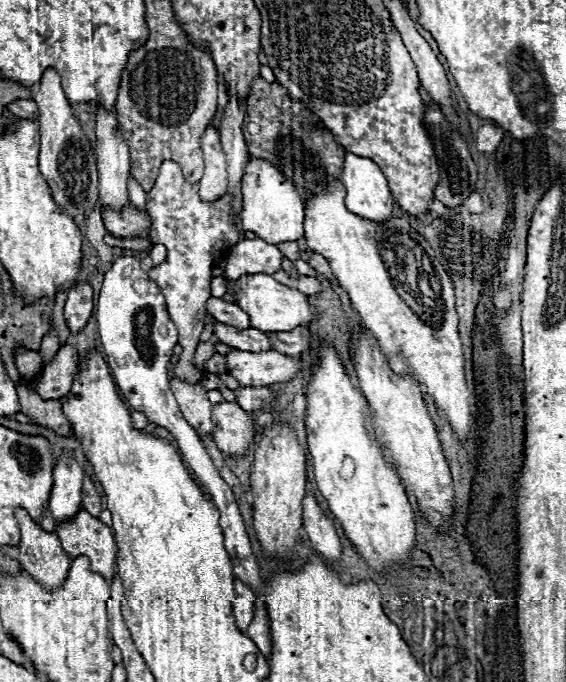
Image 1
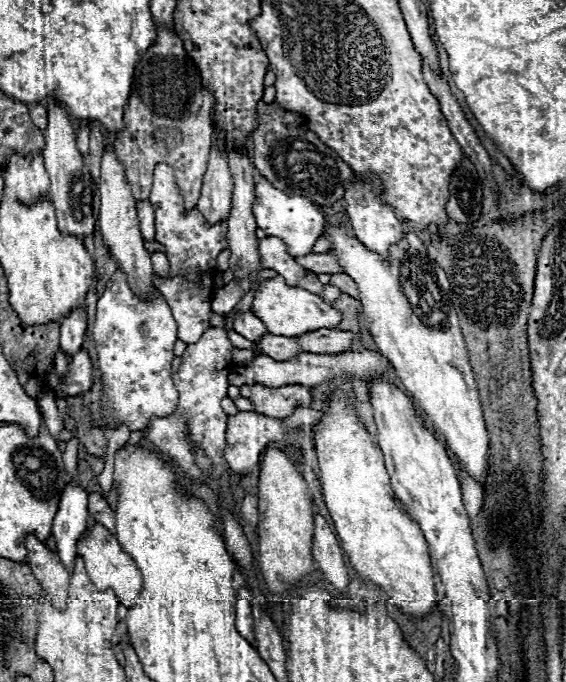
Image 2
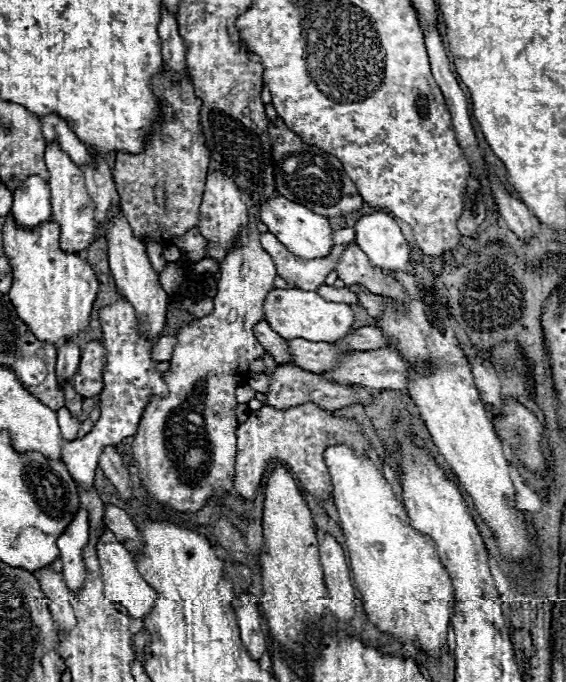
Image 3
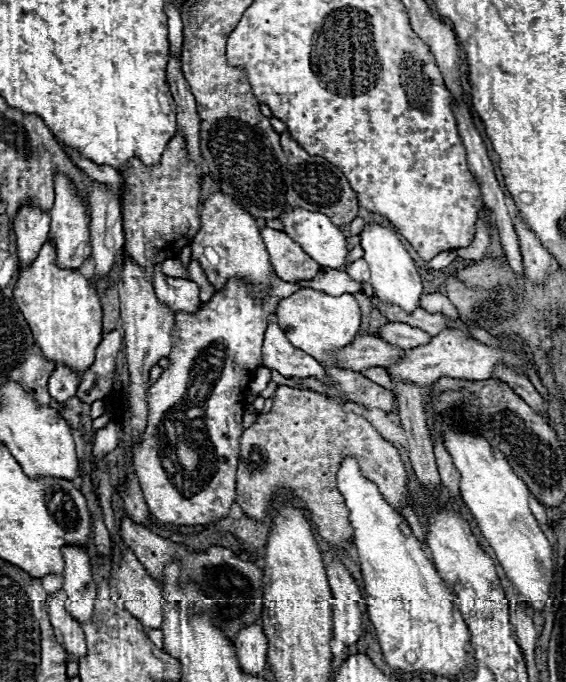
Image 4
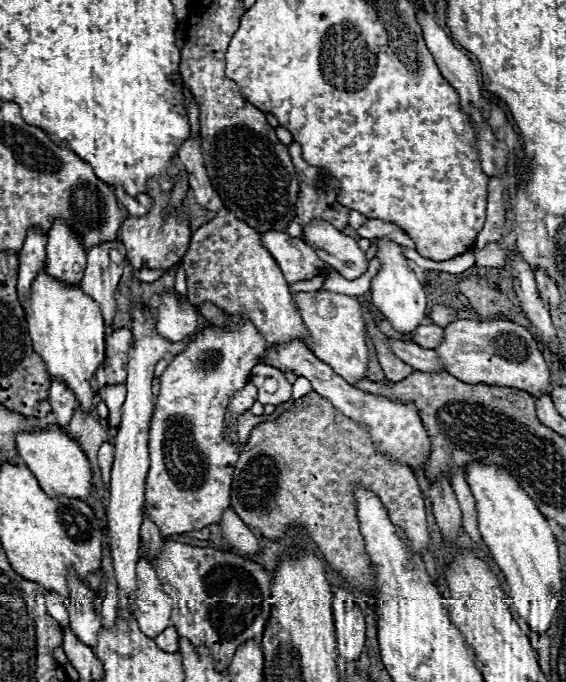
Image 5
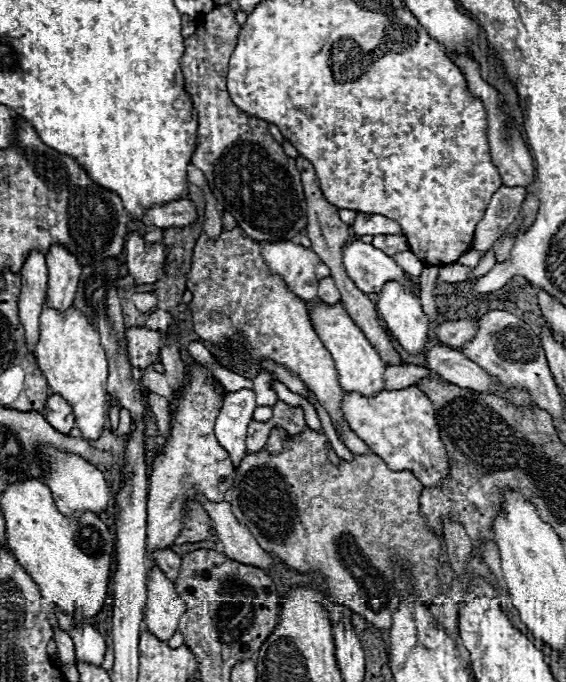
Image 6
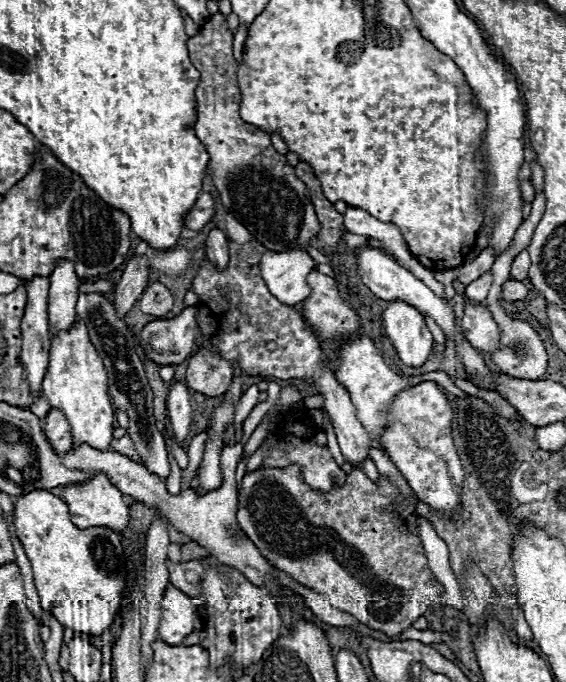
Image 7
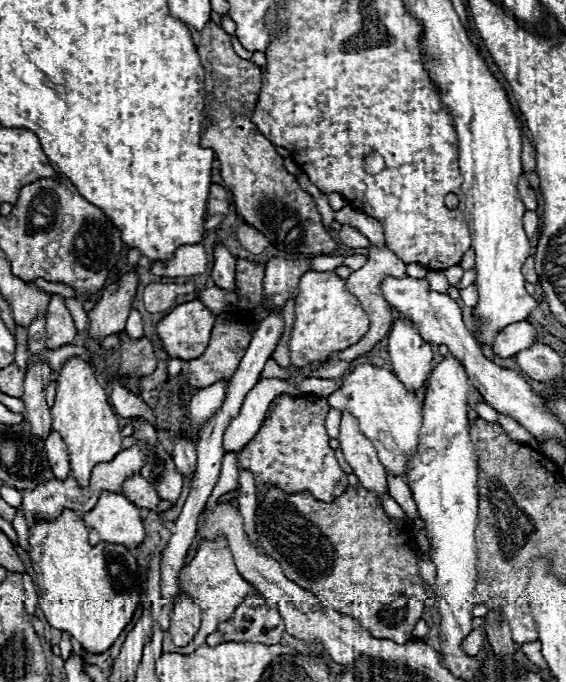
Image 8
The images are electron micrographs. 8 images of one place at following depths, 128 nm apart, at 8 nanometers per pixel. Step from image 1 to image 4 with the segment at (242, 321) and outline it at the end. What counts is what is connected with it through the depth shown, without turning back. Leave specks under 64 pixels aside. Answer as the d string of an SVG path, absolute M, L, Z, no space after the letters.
M274 322L268 324L264 342L266 342L266 352L262 366L266 366L268 370L276 370L286 378L316 378L322 384L332 382L326 368L318 364L304 350L292 346L278 324Z

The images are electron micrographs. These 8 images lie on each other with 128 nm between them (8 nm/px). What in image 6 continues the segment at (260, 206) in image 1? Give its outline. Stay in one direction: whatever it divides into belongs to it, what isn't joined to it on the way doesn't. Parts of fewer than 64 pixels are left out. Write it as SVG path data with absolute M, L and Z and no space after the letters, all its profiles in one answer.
M360 240L344 248L344 266L364 294L378 294L386 282L400 282L406 290L414 288L410 276L392 260L392 256Z

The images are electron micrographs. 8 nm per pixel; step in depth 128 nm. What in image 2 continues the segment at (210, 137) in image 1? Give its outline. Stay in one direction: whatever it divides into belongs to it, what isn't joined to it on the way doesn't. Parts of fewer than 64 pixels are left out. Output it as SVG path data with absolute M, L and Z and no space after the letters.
M212 150L208 160L208 170L204 174L200 200L196 206L204 214L208 224L218 224L228 220L232 210L232 188L234 180L228 172L226 154Z

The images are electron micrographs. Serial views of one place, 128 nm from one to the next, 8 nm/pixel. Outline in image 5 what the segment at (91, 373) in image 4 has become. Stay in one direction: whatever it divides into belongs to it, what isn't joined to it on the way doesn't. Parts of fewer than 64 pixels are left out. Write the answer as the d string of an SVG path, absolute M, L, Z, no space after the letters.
M120 328L106 338L106 360L104 366L96 372L96 390L126 382L126 362L128 362L128 348L132 348L132 332L128 328Z

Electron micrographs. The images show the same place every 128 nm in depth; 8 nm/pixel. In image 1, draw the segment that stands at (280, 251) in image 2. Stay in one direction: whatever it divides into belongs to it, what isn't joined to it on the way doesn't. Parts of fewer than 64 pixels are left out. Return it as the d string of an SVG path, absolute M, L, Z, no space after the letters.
M246 238L230 248L224 276L228 280L238 280L242 274L274 274L280 270L282 258L284 254L274 244L262 238Z

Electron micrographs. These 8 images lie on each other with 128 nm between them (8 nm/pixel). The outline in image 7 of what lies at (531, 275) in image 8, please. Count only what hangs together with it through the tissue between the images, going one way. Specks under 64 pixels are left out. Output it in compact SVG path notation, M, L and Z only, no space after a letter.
M522 250L512 264L512 278L516 278L516 280L528 278L528 268L530 268L530 256L526 250Z

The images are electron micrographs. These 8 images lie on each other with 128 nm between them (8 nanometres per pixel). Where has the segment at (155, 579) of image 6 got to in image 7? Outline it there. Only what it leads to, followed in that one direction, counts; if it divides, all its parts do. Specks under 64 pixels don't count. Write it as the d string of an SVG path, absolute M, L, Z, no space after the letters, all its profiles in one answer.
M168 588L162 602L162 620L160 620L160 638L170 646L180 646L188 634L194 632L196 624L196 606L192 600L176 588Z

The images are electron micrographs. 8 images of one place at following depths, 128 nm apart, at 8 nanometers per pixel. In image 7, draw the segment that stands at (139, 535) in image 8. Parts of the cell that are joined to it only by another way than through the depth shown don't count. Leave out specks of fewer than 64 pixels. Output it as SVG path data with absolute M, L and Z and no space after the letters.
M102 474L82 482L82 484L74 484L74 486L62 486L60 488L62 492L62 500L68 504L70 508L70 516L72 516L72 522L78 526L78 528L110 528L118 534L122 534L124 530L128 530L128 524L130 524L130 508L128 504L124 502L124 496L120 494L120 490L116 490L108 478L104 478Z

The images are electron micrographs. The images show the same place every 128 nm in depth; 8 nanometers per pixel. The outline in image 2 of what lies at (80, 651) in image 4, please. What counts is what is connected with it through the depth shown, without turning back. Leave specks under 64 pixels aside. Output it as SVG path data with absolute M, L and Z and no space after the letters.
M28 536L26 546L28 546L26 564L32 568L32 574L42 584L52 606L64 610L68 600L70 574L64 570L58 556L52 550L48 550L40 540Z

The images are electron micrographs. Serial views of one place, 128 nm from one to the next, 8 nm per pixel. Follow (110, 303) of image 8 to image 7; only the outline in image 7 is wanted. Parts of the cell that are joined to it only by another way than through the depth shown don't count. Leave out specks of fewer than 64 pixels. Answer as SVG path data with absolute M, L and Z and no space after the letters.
M146 256L132 258L122 274L122 278L116 282L116 288L112 292L112 306L118 314L118 318L126 318L126 314L132 310L136 300L142 296L144 288L148 286L148 264Z

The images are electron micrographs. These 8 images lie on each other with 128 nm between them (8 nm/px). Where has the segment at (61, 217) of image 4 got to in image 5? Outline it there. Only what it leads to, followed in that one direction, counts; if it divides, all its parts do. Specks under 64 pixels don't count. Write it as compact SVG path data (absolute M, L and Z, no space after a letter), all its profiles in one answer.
M56 220L48 230L46 254L46 272L52 278L68 286L76 286L80 282L86 266L86 252L80 246L80 240L64 224L64 220Z

